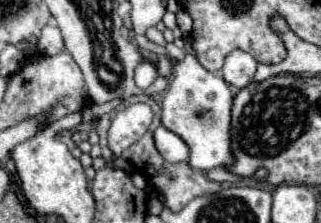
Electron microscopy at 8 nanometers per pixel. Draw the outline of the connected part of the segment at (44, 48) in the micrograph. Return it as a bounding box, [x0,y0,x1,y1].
[37,24,64,56]

